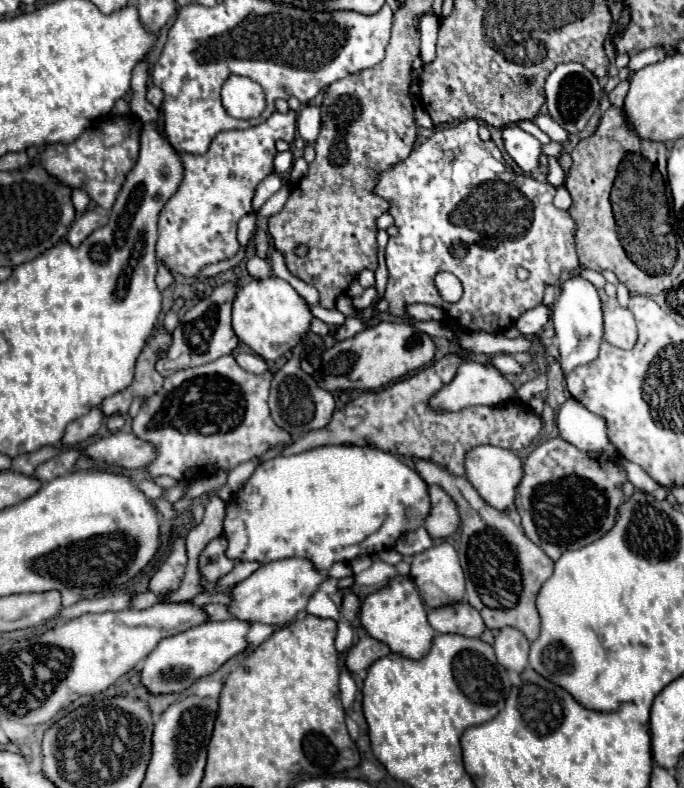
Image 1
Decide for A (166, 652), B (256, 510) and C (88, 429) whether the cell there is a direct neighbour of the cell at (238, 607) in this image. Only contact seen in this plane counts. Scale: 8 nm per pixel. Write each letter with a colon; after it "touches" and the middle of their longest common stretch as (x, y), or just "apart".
A: touches (242, 620)
B: touches (297, 557)
C: apart

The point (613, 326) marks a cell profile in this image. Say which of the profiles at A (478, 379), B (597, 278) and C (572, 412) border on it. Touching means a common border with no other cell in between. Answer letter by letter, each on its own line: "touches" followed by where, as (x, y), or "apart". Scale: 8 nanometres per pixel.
A: apart
B: apart
C: apart

